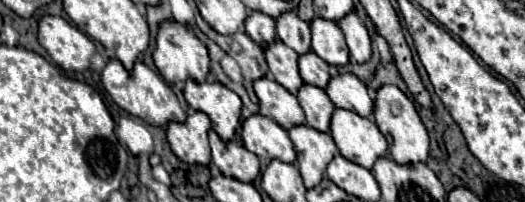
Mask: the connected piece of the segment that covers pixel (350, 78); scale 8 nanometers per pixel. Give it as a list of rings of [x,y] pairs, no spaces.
[[[340,74],[332,78],[326,94],[336,108],[344,108],[360,116],[370,116],[374,110],[374,102],[368,96],[366,84],[362,84],[354,74]]]

